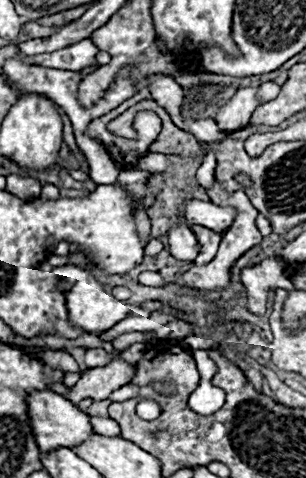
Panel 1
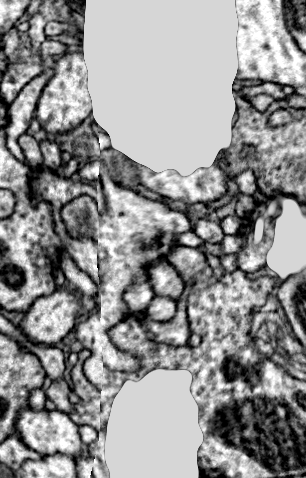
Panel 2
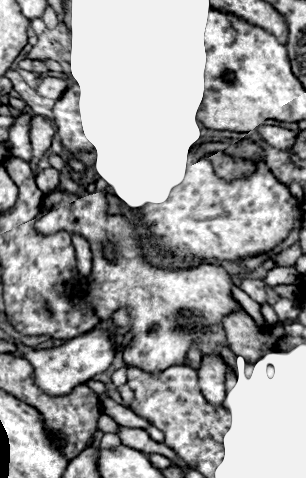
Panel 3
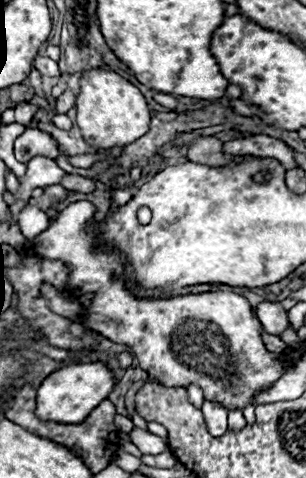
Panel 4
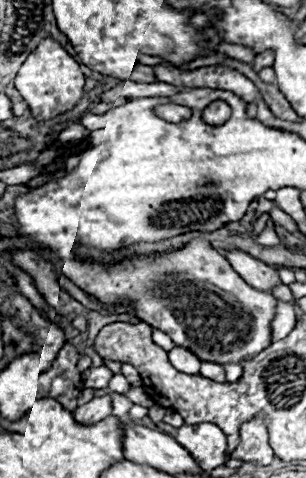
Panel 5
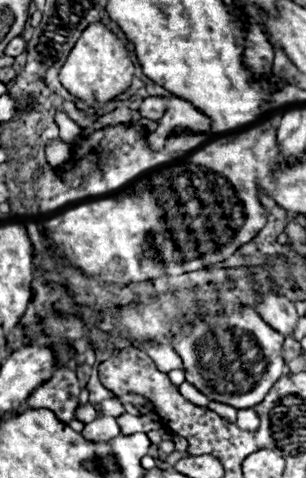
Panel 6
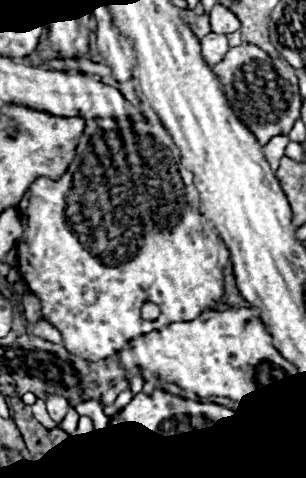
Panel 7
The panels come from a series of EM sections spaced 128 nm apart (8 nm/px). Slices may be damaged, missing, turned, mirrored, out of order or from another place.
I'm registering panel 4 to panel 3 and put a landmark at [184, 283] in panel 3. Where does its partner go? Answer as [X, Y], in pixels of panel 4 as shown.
[187, 301]

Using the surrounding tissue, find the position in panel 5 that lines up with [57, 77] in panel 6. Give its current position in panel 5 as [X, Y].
[13, 83]

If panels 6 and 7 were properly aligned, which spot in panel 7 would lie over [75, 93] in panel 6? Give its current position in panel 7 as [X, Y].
[16, 322]

